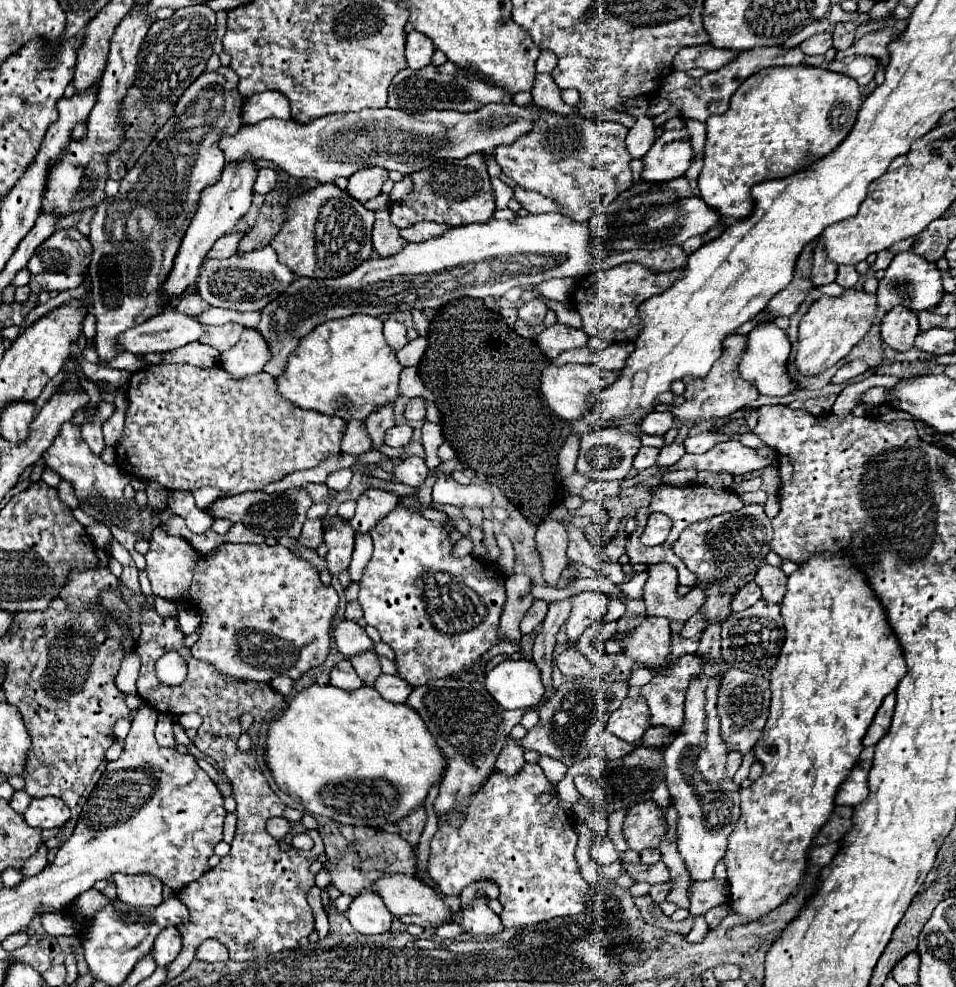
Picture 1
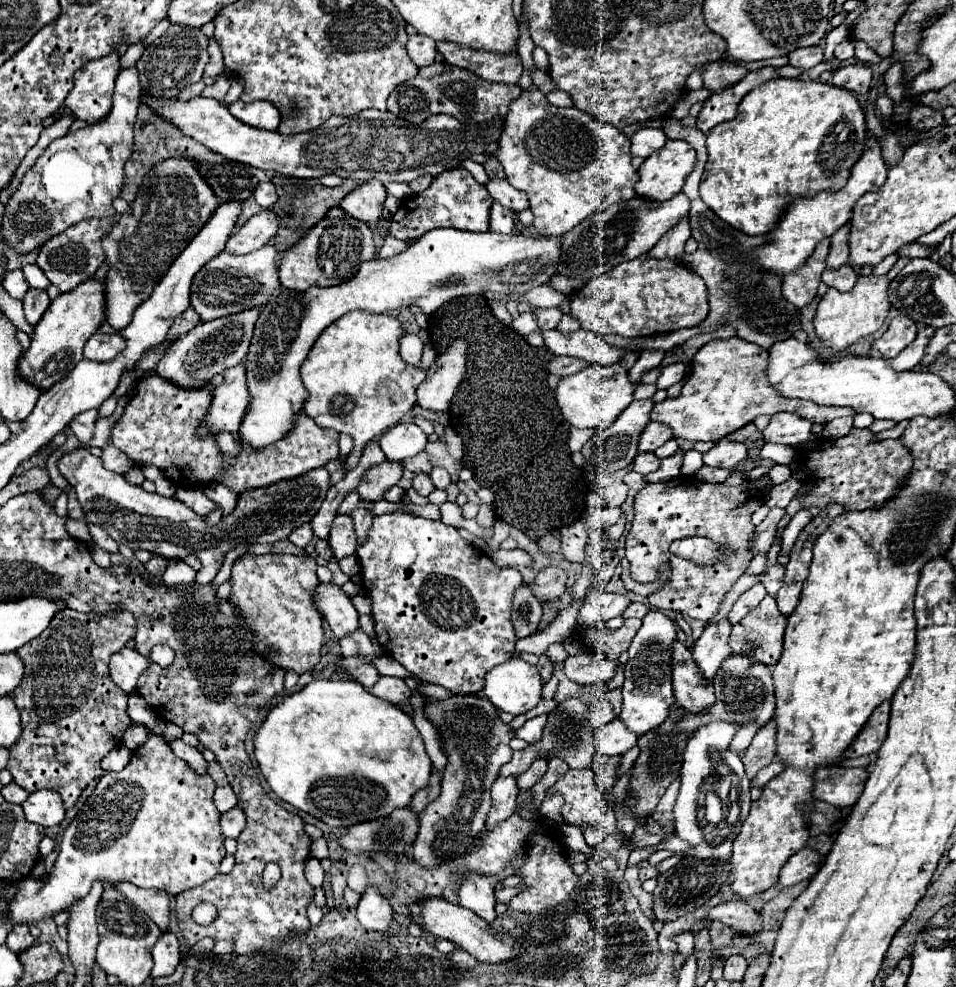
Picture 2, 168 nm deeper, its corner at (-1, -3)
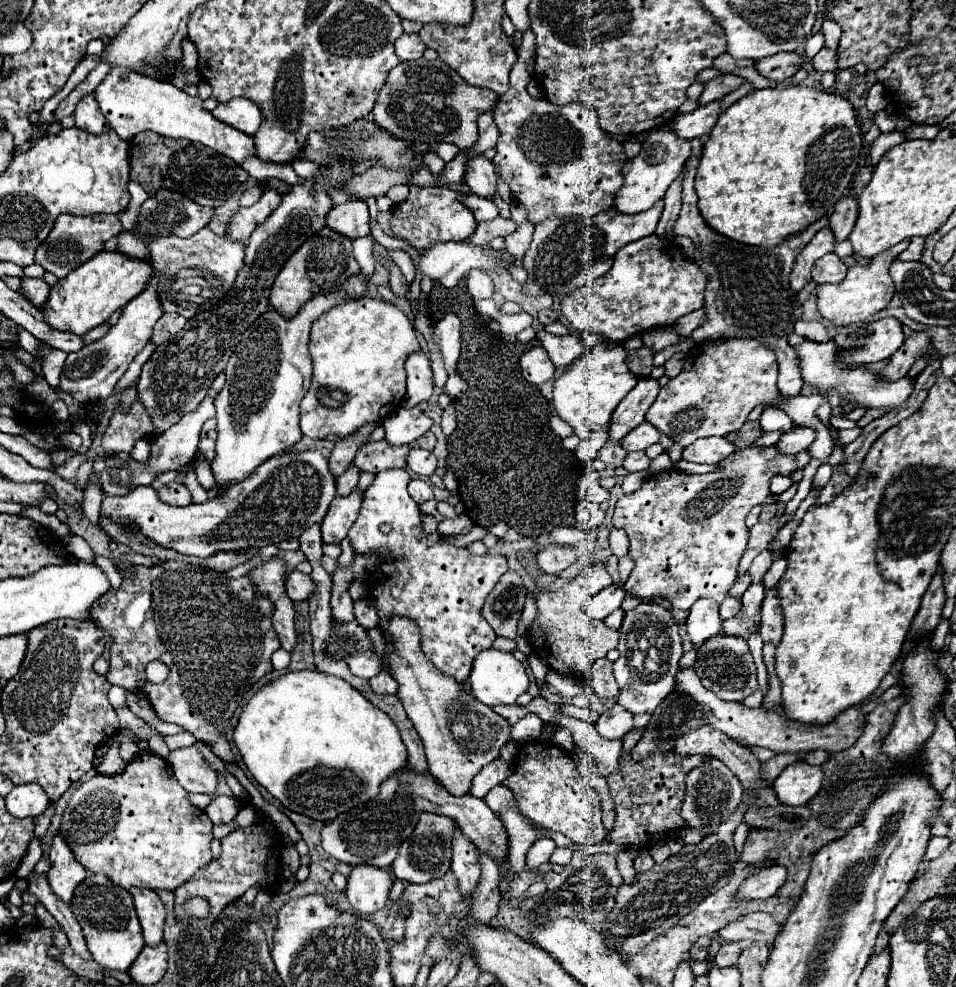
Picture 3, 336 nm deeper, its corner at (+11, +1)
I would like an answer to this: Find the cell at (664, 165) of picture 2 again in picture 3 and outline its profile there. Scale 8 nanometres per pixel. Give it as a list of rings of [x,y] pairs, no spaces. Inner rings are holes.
[[[653,129],[643,141],[641,153],[633,159],[627,159],[623,165],[625,183],[615,195],[615,209],[621,213],[639,213],[649,209],[655,201],[663,199],[667,187],[679,177],[687,157],[691,155],[691,143],[677,137],[671,129]]]

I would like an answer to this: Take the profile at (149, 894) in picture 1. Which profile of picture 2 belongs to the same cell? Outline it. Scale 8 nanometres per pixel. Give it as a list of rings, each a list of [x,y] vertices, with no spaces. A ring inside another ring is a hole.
[[[117,883],[115,885],[129,901],[133,901],[141,911],[145,911],[149,915],[151,921],[155,921],[155,925],[159,925],[159,929],[167,931],[169,929],[169,895],[159,891],[159,889],[141,889],[135,887],[131,883]]]

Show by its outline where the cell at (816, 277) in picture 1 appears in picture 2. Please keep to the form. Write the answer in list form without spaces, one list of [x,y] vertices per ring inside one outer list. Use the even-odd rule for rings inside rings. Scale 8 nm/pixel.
[[[849,223],[843,225],[843,229],[839,229],[839,233],[835,233],[835,237],[831,237],[831,251],[827,257],[827,267],[837,269],[841,265],[847,263],[847,233],[849,233]]]

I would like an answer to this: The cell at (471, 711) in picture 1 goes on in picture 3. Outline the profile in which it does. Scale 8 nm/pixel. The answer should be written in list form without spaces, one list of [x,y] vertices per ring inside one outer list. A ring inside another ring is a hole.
[[[421,813],[415,831],[411,833],[409,839],[403,841],[403,845],[399,847],[399,855],[391,865],[397,879],[409,883],[427,883],[435,877],[443,877],[443,873],[449,871],[451,863],[453,831],[455,831],[455,819],[435,813]]]

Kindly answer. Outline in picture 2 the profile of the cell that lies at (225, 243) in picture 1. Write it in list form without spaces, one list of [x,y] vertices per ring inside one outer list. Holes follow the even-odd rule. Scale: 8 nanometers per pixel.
[[[263,209],[261,213],[247,219],[245,225],[235,235],[229,237],[225,249],[235,255],[251,253],[251,251],[267,245],[269,239],[277,233],[277,229],[279,229],[279,219],[277,219],[275,211]]]

